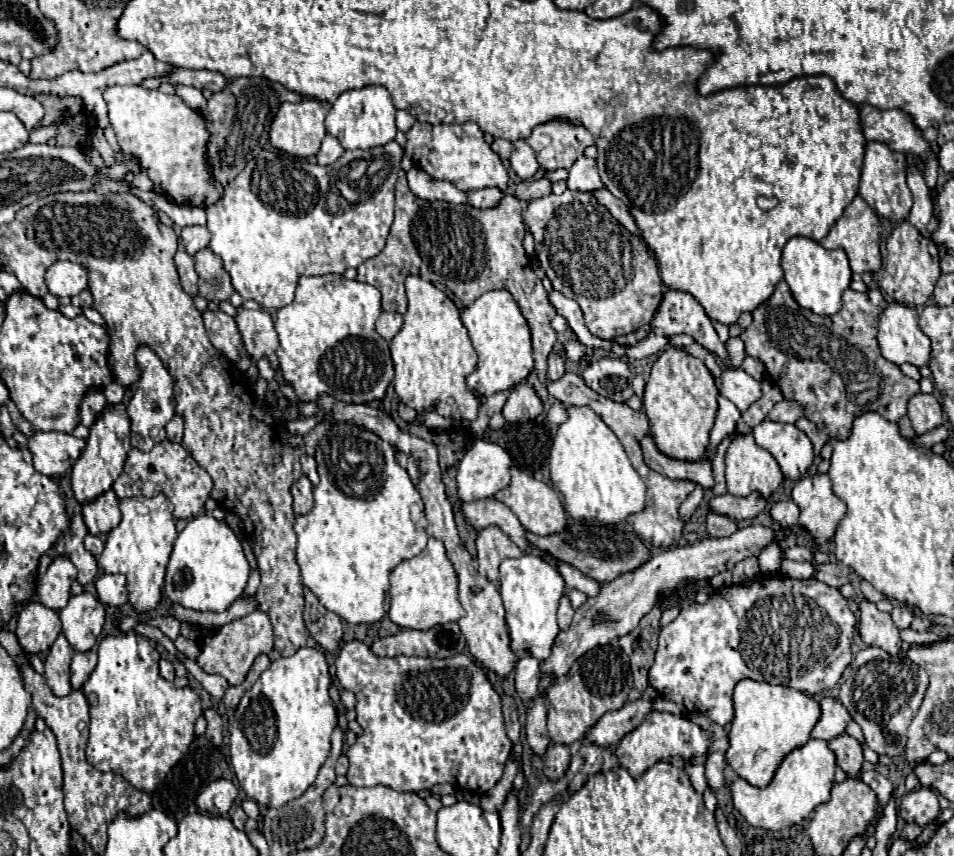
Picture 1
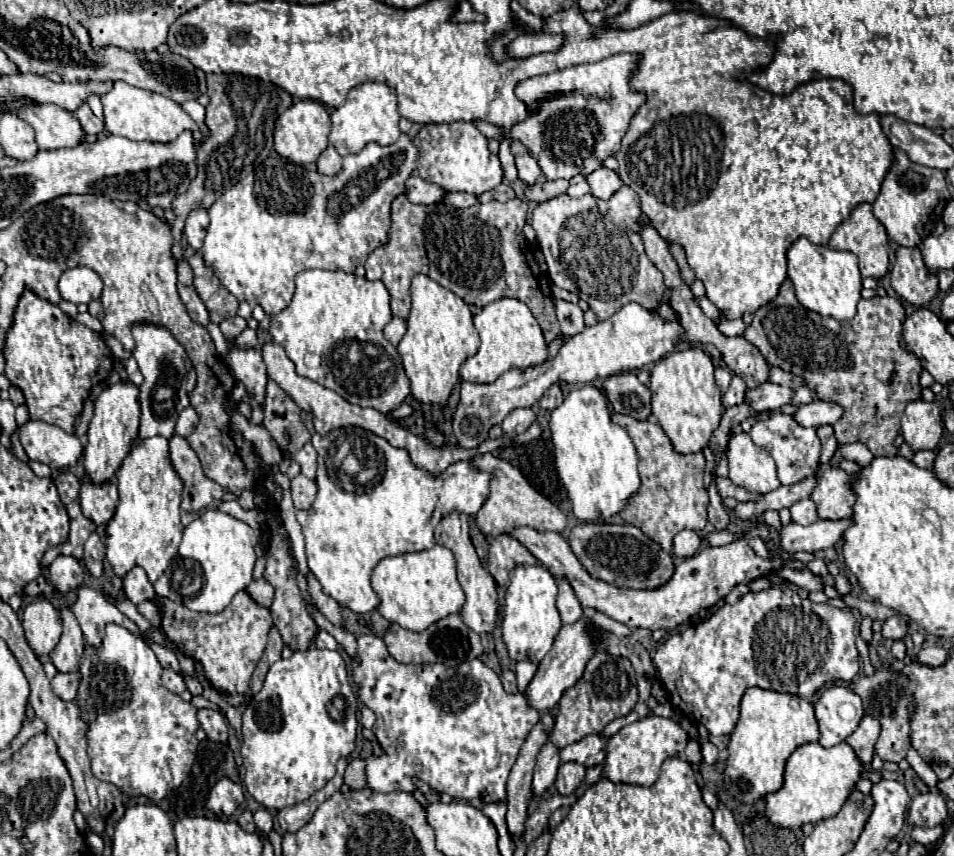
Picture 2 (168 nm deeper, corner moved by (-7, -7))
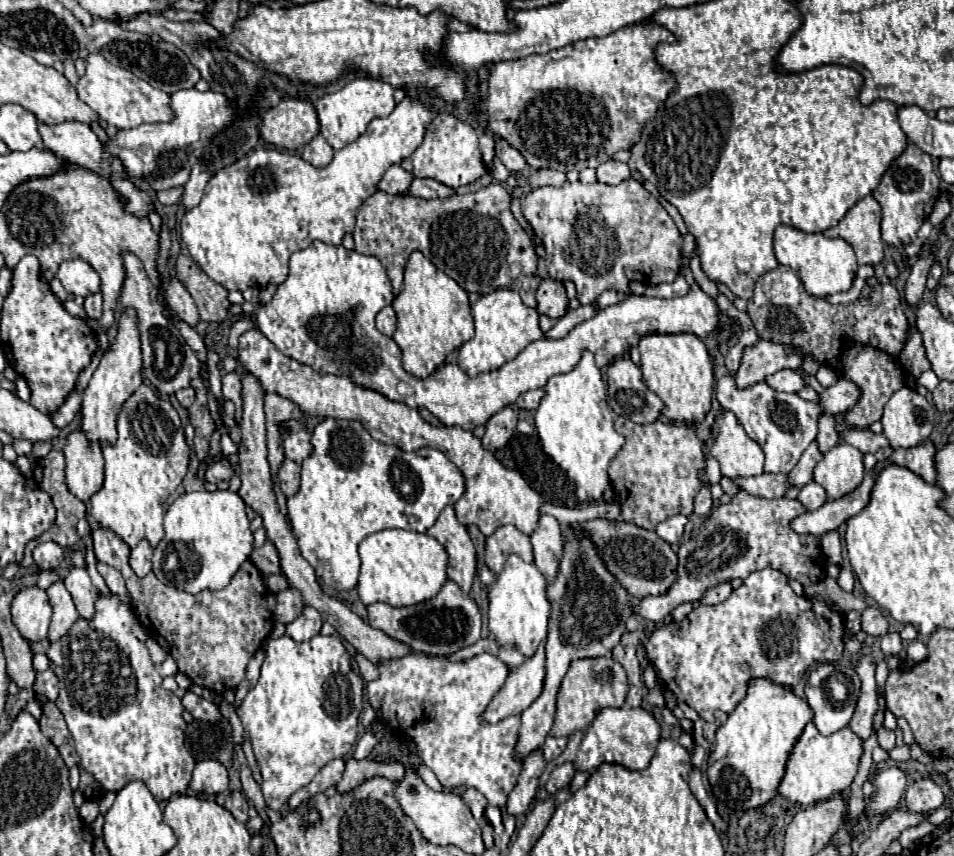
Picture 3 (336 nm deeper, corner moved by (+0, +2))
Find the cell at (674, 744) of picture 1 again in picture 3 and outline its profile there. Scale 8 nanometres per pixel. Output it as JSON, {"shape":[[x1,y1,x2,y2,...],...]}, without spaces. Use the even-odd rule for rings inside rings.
{"shape":[[604,708,588,726,578,748,576,768,580,772,594,772,600,764,622,764,628,770,644,770,654,756,660,740,660,724,644,708]]}

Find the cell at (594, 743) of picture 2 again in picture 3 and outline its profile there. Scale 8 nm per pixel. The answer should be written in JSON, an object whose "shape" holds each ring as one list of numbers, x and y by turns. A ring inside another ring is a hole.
{"shape":[[548,736,548,738,546,738,546,744,544,744,544,758,548,758,548,762,554,760,554,758,558,758,558,756,564,752,566,744,568,744,568,738,566,738,566,736,564,736,564,738]]}

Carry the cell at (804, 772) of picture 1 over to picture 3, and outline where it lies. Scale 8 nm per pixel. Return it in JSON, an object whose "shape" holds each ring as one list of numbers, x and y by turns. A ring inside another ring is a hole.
{"shape":[[810,722,806,724,802,736,798,738,788,756,786,774,778,786,778,794,792,804,808,806,818,800,830,798,834,792,844,792,856,776,860,756,862,756,862,740,850,728,842,728,832,736,822,736]]}

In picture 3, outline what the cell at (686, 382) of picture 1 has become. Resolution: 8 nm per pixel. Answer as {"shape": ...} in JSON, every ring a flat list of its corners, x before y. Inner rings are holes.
{"shape":[[648,334,638,344,642,356,642,380,644,384,666,404,662,414,668,420,698,424,710,410,714,374,712,358,704,342,694,334]]}

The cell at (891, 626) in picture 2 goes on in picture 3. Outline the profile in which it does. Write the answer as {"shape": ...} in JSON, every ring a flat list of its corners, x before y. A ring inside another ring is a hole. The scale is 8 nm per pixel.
{"shape":[[866,608,862,612,862,630,870,636,882,636,888,632,888,620,880,612,880,608]]}

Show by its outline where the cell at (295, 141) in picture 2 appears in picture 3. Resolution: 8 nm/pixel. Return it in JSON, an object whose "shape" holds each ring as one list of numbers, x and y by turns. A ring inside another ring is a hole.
{"shape":[[282,98,262,114,260,134,276,148,296,152,320,132,316,108,304,98]]}

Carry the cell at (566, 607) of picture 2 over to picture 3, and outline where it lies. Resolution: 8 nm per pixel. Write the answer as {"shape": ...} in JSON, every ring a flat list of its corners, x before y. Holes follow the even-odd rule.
{"shape":[[542,514,540,526,530,534,530,540,534,546,534,564,544,574,546,582,554,582,564,554,558,520,554,516]]}

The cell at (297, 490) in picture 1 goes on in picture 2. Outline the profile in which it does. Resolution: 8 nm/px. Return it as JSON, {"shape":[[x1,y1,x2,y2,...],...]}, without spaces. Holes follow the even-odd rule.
{"shape":[[297,475,291,479,291,497,295,509,309,509,315,501,317,485,313,479,307,479,305,475]]}

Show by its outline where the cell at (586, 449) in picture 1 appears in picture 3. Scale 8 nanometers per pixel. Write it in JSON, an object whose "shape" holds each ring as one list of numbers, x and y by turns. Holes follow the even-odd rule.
{"shape":[[590,352,582,354,580,364,576,366,576,370,568,372,568,374,558,374,552,376,546,386,546,396,542,398,534,420,536,420,536,430,540,436,540,442,544,446,544,452,566,472,566,476,574,482,576,486,576,498,580,502,592,502,592,500,600,500,602,494,610,488,610,478,608,478,608,466,610,462,618,456,618,452,624,446,624,438,614,430,614,412,612,408,606,404,606,386,602,382,602,374,594,364,594,358]]}

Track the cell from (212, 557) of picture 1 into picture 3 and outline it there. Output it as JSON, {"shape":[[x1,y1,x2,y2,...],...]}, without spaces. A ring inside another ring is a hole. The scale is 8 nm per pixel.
{"shape":[[218,490,218,492,188,492,182,494,166,512,164,516,164,532,166,536,154,550,152,558,152,572,156,578,168,586,174,586,178,590,198,594,202,590,222,590,236,570,248,560,252,552,252,530,250,522,246,518,246,504,242,498,230,490]]}

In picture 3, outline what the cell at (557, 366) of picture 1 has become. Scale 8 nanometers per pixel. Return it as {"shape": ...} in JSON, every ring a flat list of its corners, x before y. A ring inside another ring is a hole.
{"shape":[[538,388,538,390,528,390,522,394,522,406,520,408,526,408,526,410,536,410,536,406,540,404,540,400,544,398,544,390]]}

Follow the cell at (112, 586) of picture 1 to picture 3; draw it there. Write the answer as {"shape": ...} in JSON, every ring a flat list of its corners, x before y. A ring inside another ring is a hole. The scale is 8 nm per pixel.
{"shape":[[140,542,132,552,130,552,130,568,136,572,138,578,144,578,150,572,150,558,152,558,154,548,148,542]]}

